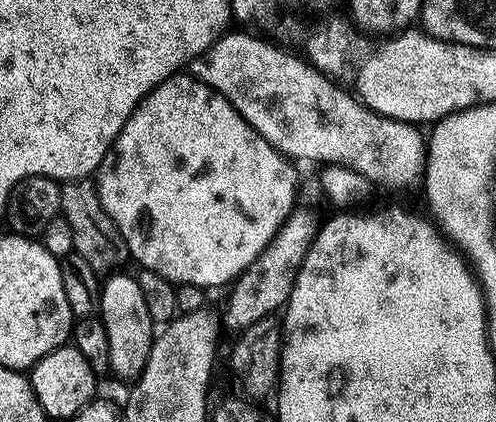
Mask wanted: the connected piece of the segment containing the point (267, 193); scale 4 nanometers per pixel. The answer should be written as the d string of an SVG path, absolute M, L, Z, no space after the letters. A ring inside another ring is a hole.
M181 71L175 77L167 77L158 87L154 87L147 95L140 100L140 105L126 119L122 131L114 139L112 146L108 148L108 154L104 156L104 161L100 165L94 177L96 190L100 193L100 202L114 219L122 239L128 245L128 253L131 260L139 264L141 270L148 269L151 273L165 277L174 286L178 285L224 285L235 282L236 278L243 273L258 254L269 245L281 227L284 226L285 219L297 208L296 201L296 169L291 160L279 153L246 119L242 119L239 111L227 101L222 94L212 89L202 79L197 79L191 72Z

